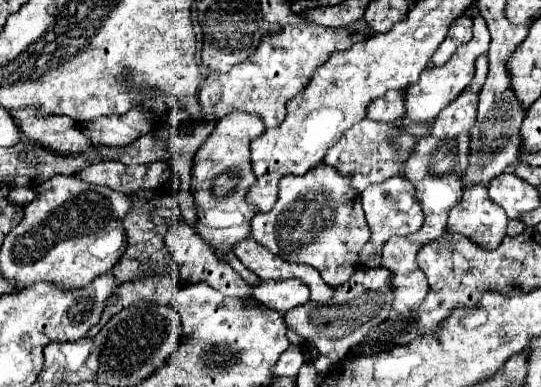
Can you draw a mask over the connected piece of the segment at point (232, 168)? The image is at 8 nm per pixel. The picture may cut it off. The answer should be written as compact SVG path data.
M230 113L216 123L210 137L194 155L190 187L198 205L198 219L194 229L216 251L218 261L226 261L226 255L232 253L236 241L244 241L244 237L250 235L250 221L258 213L256 207L246 201L246 195L248 189L256 183L256 175L252 173L250 165L250 141L264 133L264 129L264 123L256 115Z

